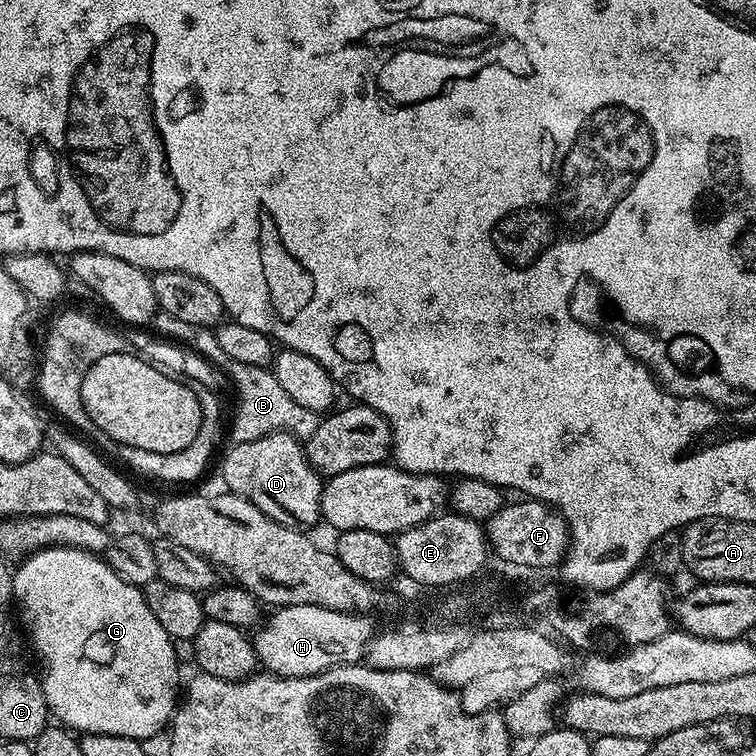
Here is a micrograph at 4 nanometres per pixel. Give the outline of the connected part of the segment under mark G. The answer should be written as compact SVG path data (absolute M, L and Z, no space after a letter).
M44 548L40 552L34 552L31 556L23 557L19 561L20 565L15 565L12 574L12 594L15 603L18 605L18 616L23 627L28 627L27 635L30 637L30 644L36 647L36 652L40 655L40 660L44 663L42 668L42 683L44 685L44 697L48 703L49 713L56 716L65 729L75 730L77 733L87 734L114 734L115 736L125 736L135 740L145 740L154 734L165 731L169 727L170 721L178 707L178 692L176 696L176 683L180 680L180 664L176 661L176 648L171 636L162 630L162 622L154 618L154 613L150 611L150 606L146 606L146 598L143 591L136 588L130 582L122 582L114 570L99 555L91 552L83 552L78 548Z

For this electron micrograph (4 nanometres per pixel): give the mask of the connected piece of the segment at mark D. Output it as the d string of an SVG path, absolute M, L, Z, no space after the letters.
M275 432L254 438L254 442L232 444L229 449L224 456L224 484L231 495L254 502L262 514L279 524L308 530L311 524L321 523L320 495L324 480L310 466L301 441L288 432Z

